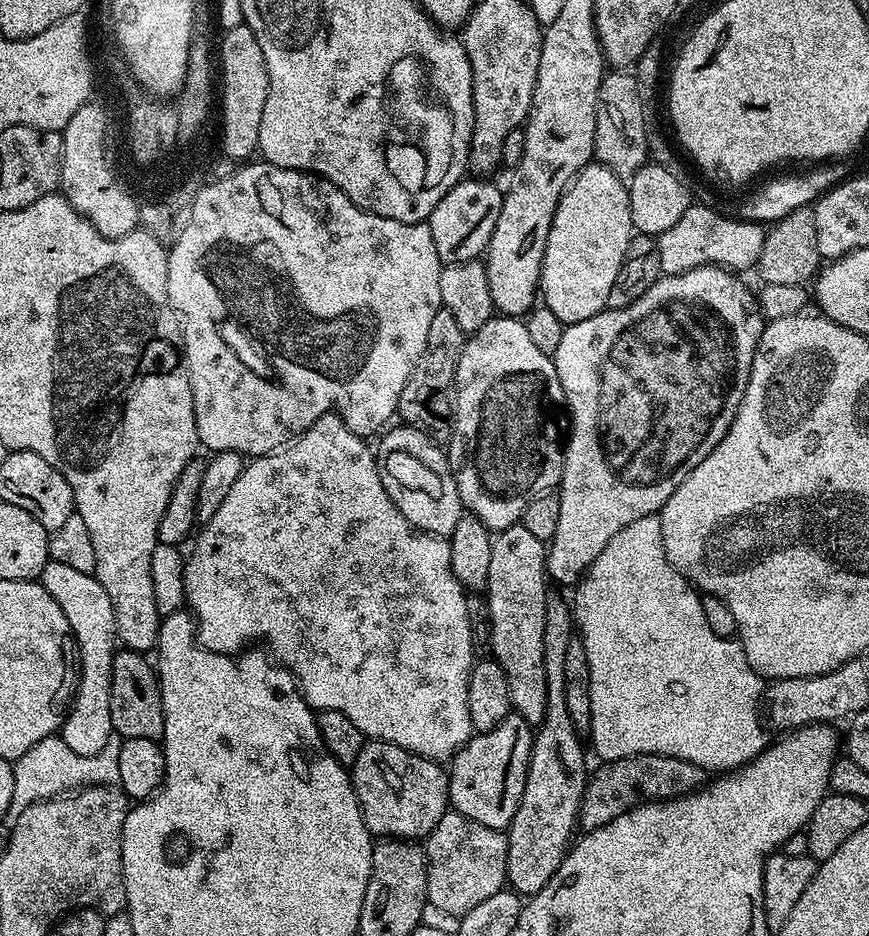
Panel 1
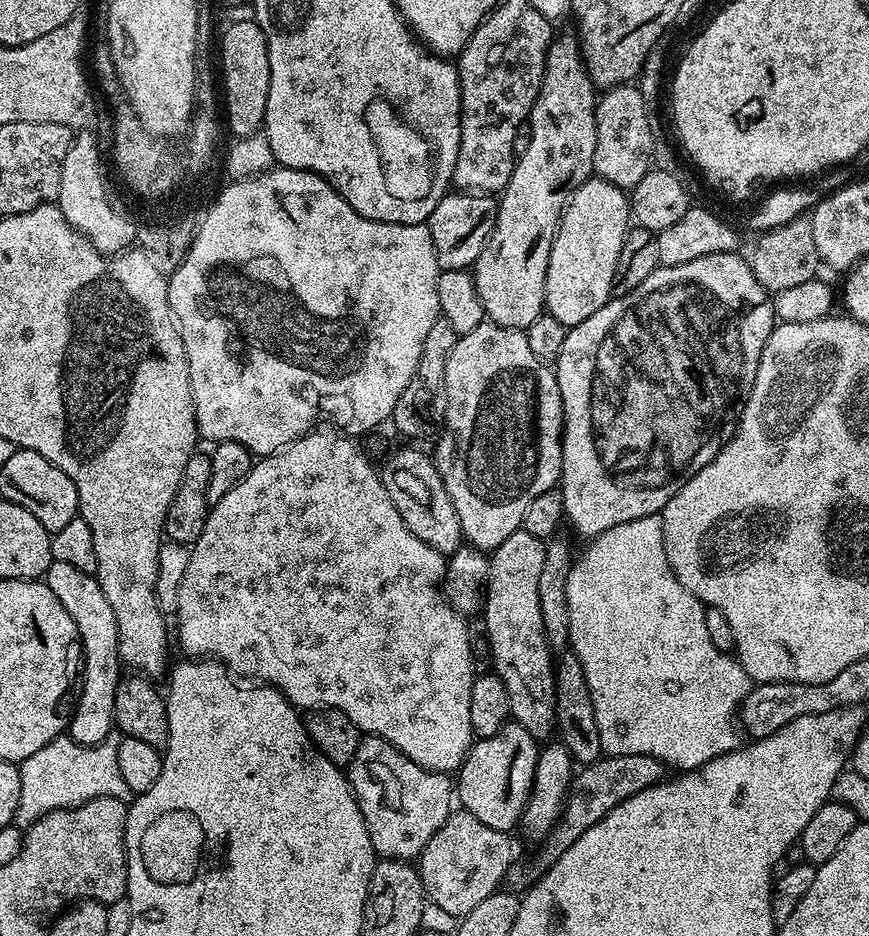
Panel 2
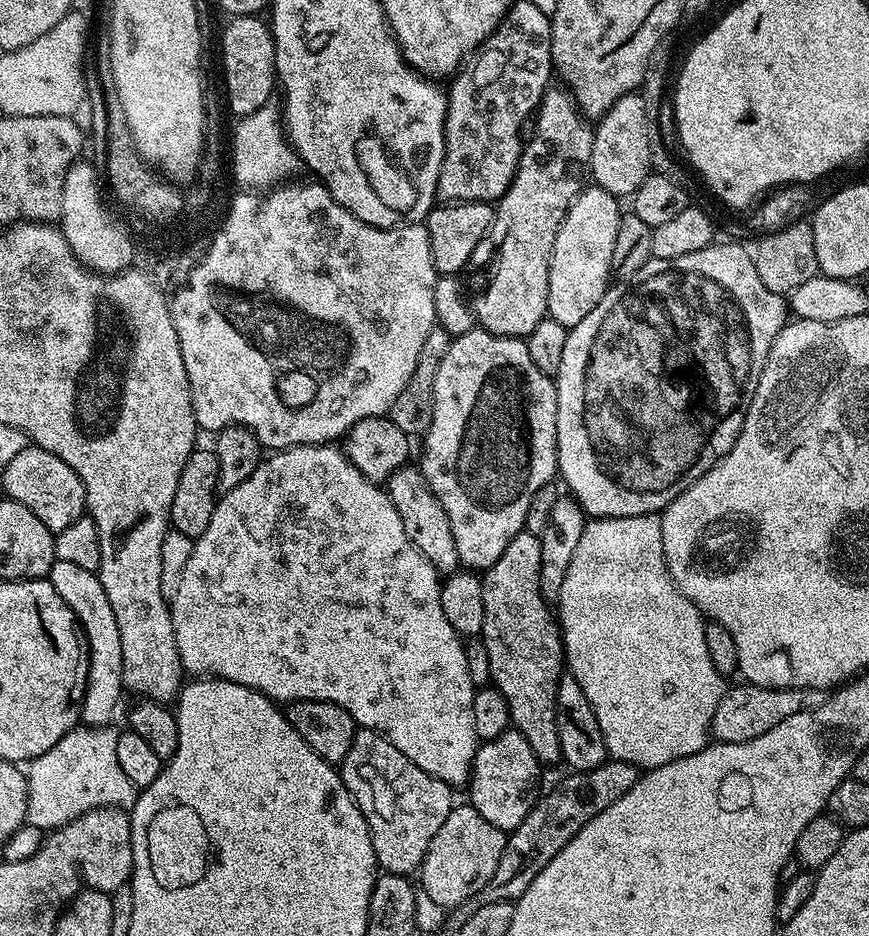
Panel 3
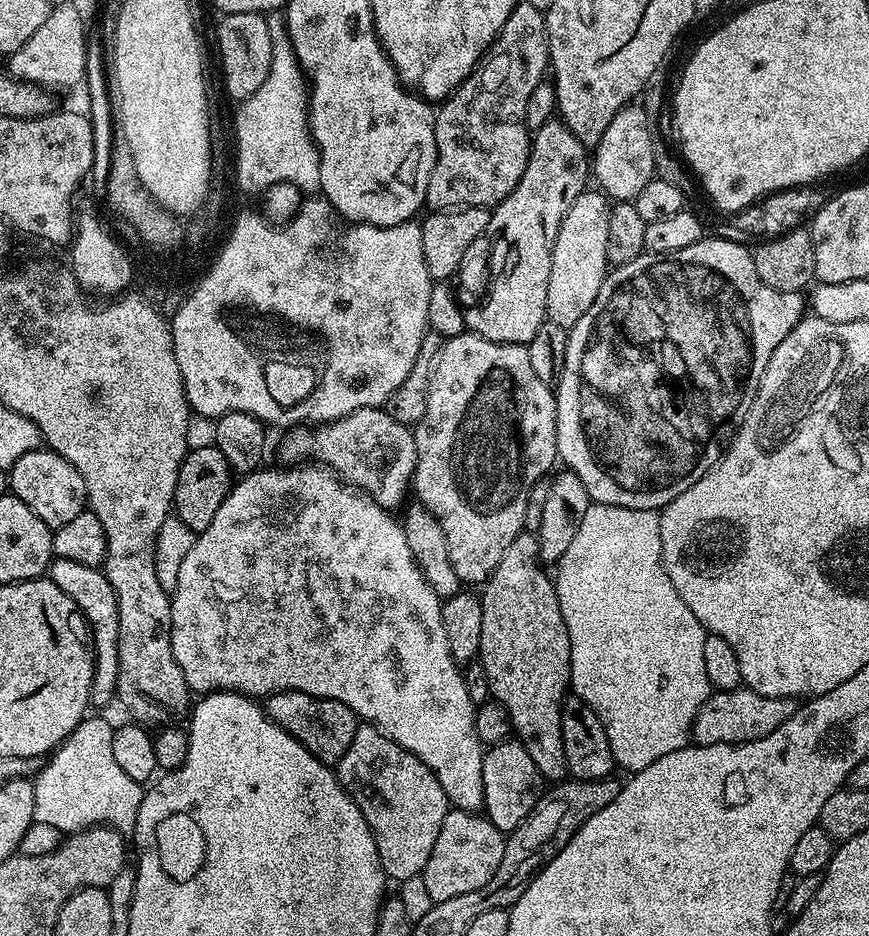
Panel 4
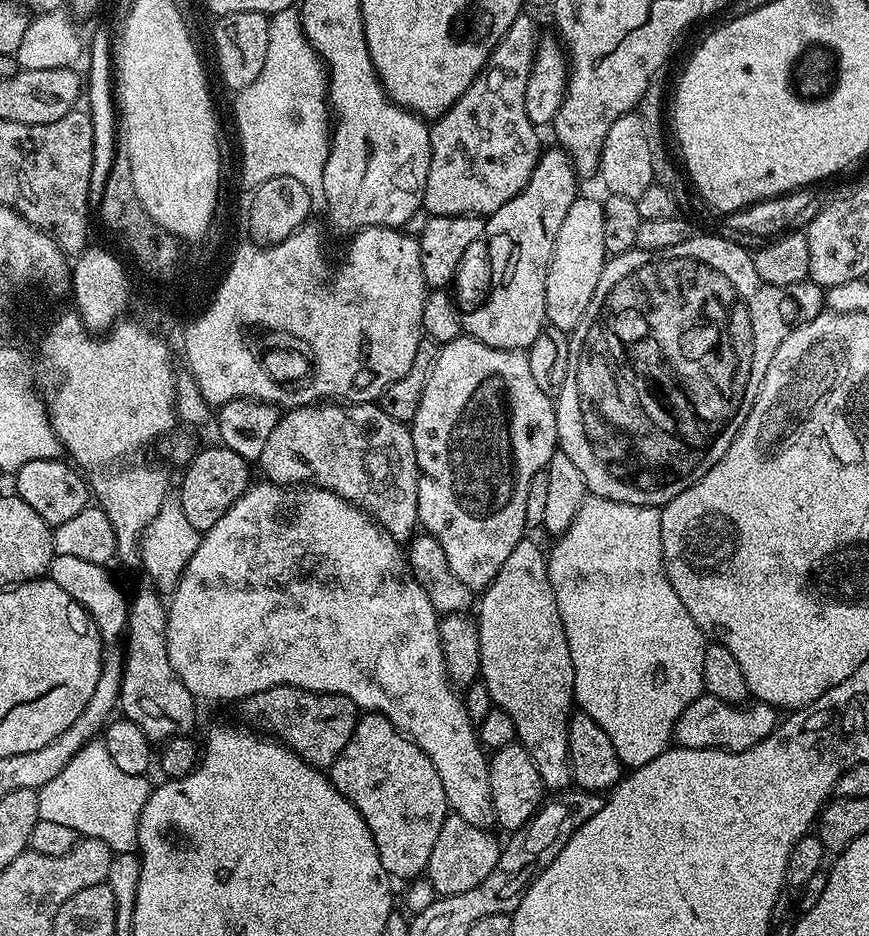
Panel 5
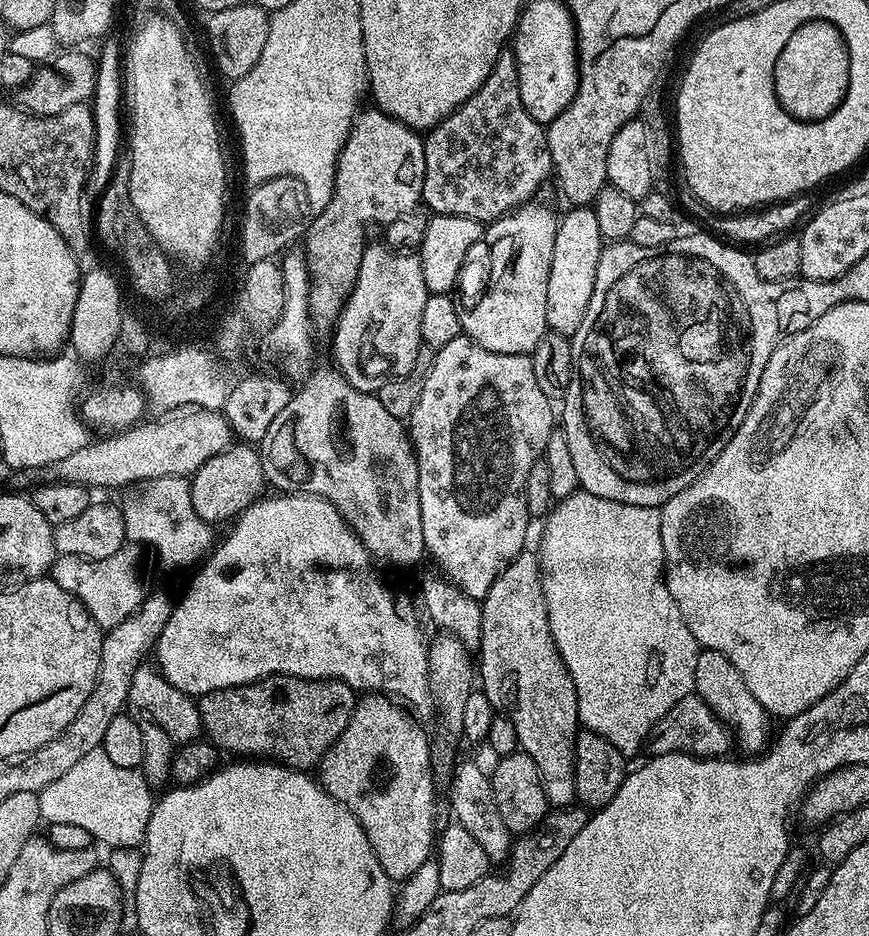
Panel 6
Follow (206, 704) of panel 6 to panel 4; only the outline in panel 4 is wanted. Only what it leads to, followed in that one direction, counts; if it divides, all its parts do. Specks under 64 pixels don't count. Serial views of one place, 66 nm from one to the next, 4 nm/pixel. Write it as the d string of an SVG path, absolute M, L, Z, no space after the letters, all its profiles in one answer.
M274 692L263 701L262 707L274 723L298 738L310 754L326 765L339 764L342 754L350 750L350 742L354 742L358 717L352 713L350 706L337 700L327 700L325 696L311 696L305 692Z

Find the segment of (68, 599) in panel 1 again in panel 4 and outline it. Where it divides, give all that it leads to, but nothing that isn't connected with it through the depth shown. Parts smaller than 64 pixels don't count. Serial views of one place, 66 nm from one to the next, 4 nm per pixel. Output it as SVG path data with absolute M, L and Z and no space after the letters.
M53 559L50 565L50 579L58 585L78 606L78 610L88 621L92 634L92 699L91 703L108 704L116 696L118 682L118 598L114 588L104 577L100 568L82 566L82 562Z

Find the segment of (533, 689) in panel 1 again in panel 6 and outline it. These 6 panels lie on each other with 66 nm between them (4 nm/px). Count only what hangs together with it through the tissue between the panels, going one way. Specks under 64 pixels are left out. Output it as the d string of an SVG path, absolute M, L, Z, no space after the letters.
M525 550L515 556L506 570L494 578L494 586L484 595L480 609L482 664L478 680L484 683L483 694L493 709L514 722L519 751L534 758L549 805L556 810L575 805L576 738L582 728L578 718L578 694L550 632L540 582L539 555Z

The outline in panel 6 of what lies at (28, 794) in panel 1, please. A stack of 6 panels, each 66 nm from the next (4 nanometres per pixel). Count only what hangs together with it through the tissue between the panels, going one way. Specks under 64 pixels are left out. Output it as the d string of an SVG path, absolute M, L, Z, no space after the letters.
M103 750L86 754L62 778L39 792L40 819L48 824L66 822L92 835L97 845L114 848L140 848L150 822L154 796L137 769L114 766Z

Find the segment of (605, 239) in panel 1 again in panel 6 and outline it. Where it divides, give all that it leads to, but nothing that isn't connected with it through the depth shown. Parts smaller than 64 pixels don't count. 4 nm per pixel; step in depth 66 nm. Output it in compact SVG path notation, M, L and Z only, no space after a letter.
M576 206L557 223L554 258L550 262L550 278L546 282L546 322L551 331L571 338L586 318L590 294L594 294L594 278L602 247L598 218L588 206Z

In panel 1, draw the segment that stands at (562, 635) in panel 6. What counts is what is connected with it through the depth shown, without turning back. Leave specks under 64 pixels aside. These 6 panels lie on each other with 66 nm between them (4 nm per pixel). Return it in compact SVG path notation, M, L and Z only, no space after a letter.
M659 515L643 516L638 518L638 522L630 522L630 526L618 530L618 534L614 534L614 538L606 542L606 550L598 554L596 561L588 567L588 571L575 585L574 591L576 591L576 604L574 600L571 605L574 628L586 650L586 658L590 666L590 718L592 719L590 739L592 739L592 748L601 756L599 758L601 761L621 760L627 756L642 754L658 754L694 762L694 766L712 774L723 774L748 764L768 747L770 737L767 736L769 733L762 723L762 678L750 666L739 639L719 636L714 634L714 630L710 630L710 622L706 622L706 614L702 610L701 593L693 588L687 578L677 568L672 567L672 563L666 558Z

